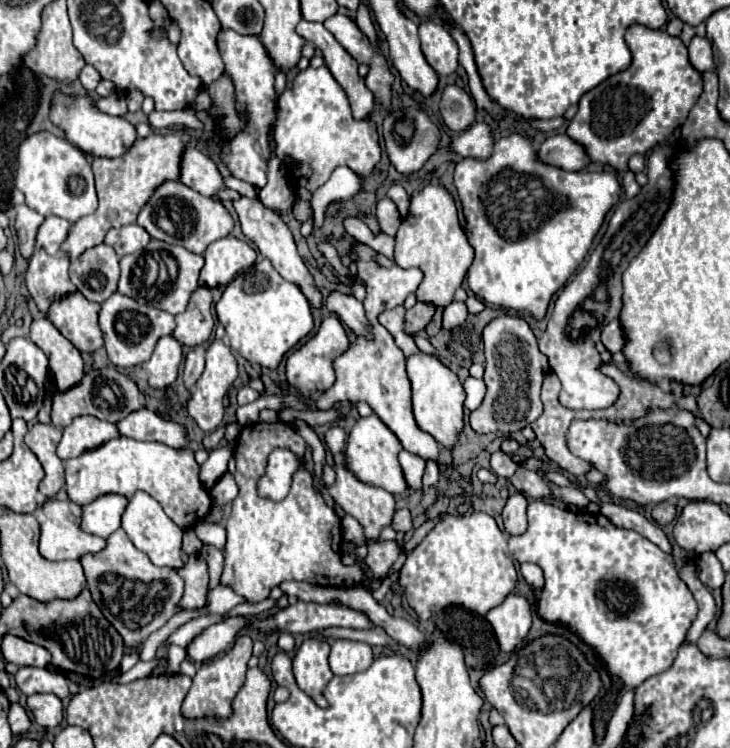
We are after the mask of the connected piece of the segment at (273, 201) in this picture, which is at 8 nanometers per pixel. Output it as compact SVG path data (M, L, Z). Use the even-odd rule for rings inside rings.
M277 156L269 158L267 186L263 190L259 190L259 200L275 212L283 212L295 204L295 194L293 194L289 176L287 176L287 168L285 168L283 160Z

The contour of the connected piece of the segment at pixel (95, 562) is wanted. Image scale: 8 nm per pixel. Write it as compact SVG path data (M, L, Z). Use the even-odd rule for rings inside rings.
M119 528L115 530L109 538L107 538L107 546L95 554L83 554L79 558L83 570L85 570L85 578L87 578L87 588L91 590L93 602L101 608L103 616L115 626L115 630L123 636L127 648L139 648L147 636L155 630L159 630L173 614L179 612L177 604L183 596L183 580L179 576L177 570L173 568L159 568L155 566L141 550L137 550L133 546L133 542L127 538L127 534Z

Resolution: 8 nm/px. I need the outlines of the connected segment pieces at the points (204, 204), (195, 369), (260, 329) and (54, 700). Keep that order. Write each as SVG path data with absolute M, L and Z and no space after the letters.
M179 180L157 188L153 200L149 200L149 204L145 204L145 208L141 210L137 224L143 226L151 238L183 246L195 254L203 254L211 242L225 238L233 232L233 218L219 200L201 196Z
M191 350L185 358L185 366L183 366L183 382L185 388L193 388L195 382L199 380L201 372L203 372L203 352L201 350Z
M261 260L261 262L253 264L251 268L247 268L245 272L241 272L223 290L223 296L217 302L215 310L217 310L219 322L225 326L225 334L227 334L227 340L229 340L231 348L237 350L249 364L259 364L259 366L265 366L265 368L271 368L271 370L279 368L285 354L301 338L305 338L313 330L313 314L311 314L309 302L305 300L303 292L293 282L287 282L285 278L281 278L279 272L271 266L269 260Z
M31 694L27 696L27 706L43 728L55 728L63 720L63 704L55 694Z

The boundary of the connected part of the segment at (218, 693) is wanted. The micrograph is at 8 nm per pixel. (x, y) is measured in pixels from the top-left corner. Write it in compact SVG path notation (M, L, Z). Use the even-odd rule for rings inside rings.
M241 634L235 638L231 650L203 662L201 668L197 670L197 676L193 678L193 686L191 686L189 694L183 700L183 708L181 708L183 716L187 716L187 718L201 718L201 716L225 718L225 716L229 716L233 696L239 692L241 684L245 682L245 670L247 670L249 658L251 658L251 648L253 648L251 636Z

